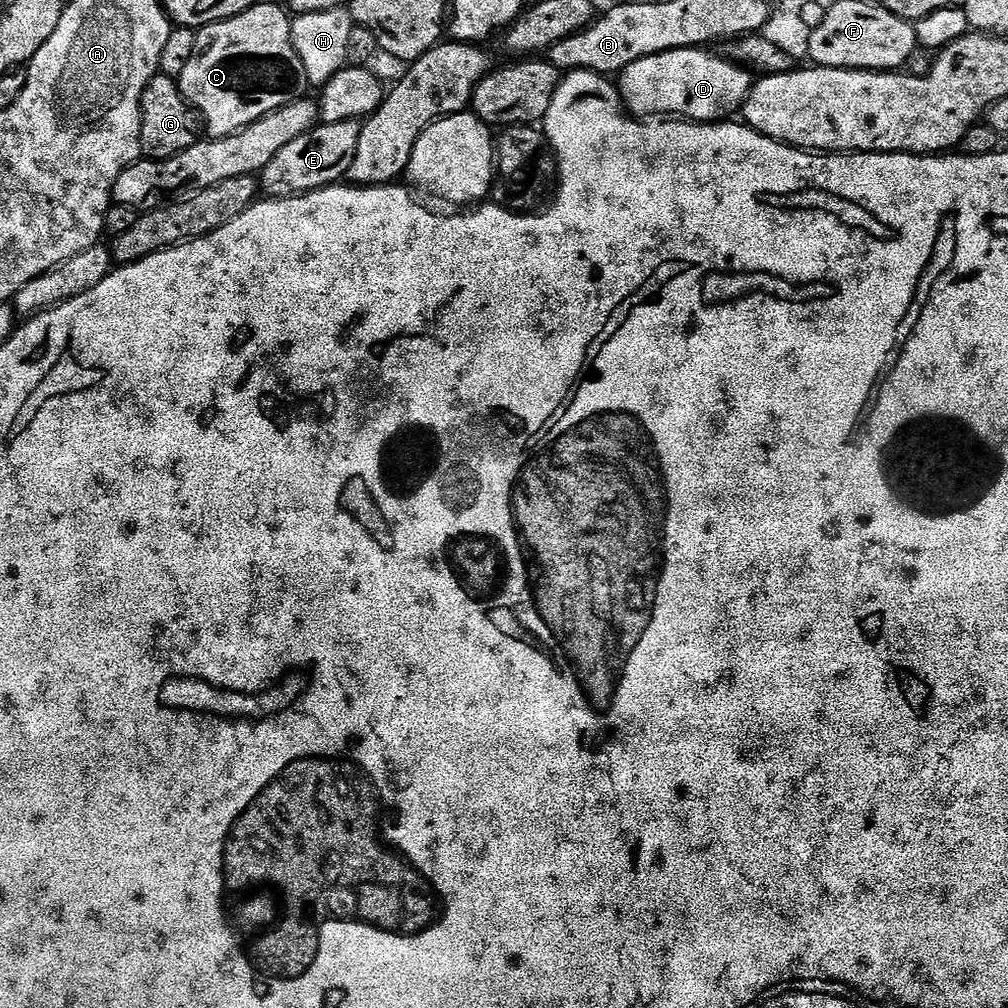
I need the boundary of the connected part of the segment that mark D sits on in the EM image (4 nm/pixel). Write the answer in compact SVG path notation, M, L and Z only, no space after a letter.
M679 48L650 58L642 58L619 73L618 87L620 99L631 115L637 118L683 118L701 124L724 122L741 111L744 99L754 83L754 76L749 69L733 64L723 55L711 56L711 51L704 48Z

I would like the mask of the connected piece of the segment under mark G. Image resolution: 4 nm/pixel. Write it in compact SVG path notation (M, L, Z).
M158 74L146 86L140 103L140 150L147 159L165 160L190 150L202 139L202 117L171 76Z

